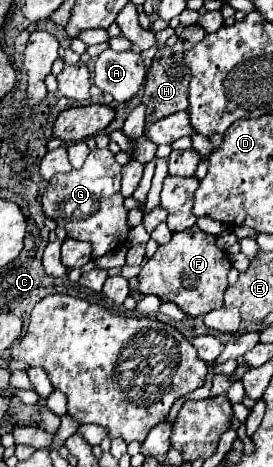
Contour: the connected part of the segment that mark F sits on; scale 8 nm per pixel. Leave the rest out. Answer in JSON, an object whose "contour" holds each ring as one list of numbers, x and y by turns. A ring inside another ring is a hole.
{"contour":[[194,226,172,234,168,244,158,246,156,254,138,274,138,290,142,294,156,294,164,302,176,302,188,316,204,316,224,306,224,290,228,288,226,276,230,268,232,262,228,254,216,246,216,236]]}

